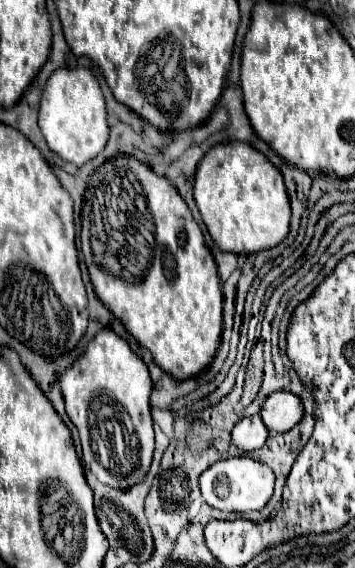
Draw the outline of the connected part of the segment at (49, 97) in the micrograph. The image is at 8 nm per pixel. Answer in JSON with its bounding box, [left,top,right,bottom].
[38,69,108,167]

